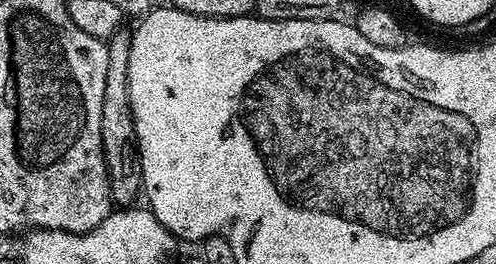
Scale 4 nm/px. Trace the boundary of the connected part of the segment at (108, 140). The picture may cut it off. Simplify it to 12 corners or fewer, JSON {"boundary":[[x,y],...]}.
{"boundary":[[131,37],[108,39],[103,152],[109,196],[132,207],[142,193],[131,112]]}

